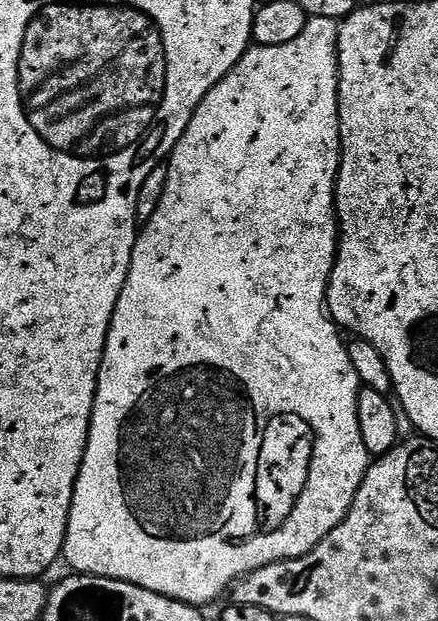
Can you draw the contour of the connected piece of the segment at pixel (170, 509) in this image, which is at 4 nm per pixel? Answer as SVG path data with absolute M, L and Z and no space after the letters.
M326 17L309 18L306 29L302 29L300 36L294 37L294 41L290 41L290 45L253 46L240 58L236 68L206 93L206 97L199 103L190 125L186 125L186 132L179 139L178 145L172 150L172 154L167 160L166 189L162 193L162 201L158 201L158 209L154 209L154 217L150 217L150 221L139 228L126 285L118 297L118 305L112 314L112 324L108 327L108 340L100 362L100 379L96 383L96 404L92 410L92 421L88 424L88 444L84 450L84 460L80 466L74 497L70 505L70 517L62 552L63 562L68 562L72 566L71 570L77 575L97 575L107 579L126 581L130 585L150 589L154 593L177 599L183 603L205 605L204 603L214 602L224 590L225 594L233 584L249 575L251 571L257 571L271 563L280 563L283 559L297 559L310 553L348 516L348 510L362 485L364 474L368 472L370 456L362 441L362 433L358 429L358 397L362 390L362 384L350 361L350 353L345 339L342 339L341 328L332 322L332 316L326 310L329 278L332 276L332 267L336 263L336 252L339 251L339 222L336 217L336 180L340 174L341 153L340 56L336 53L339 36L340 23L337 20Z

